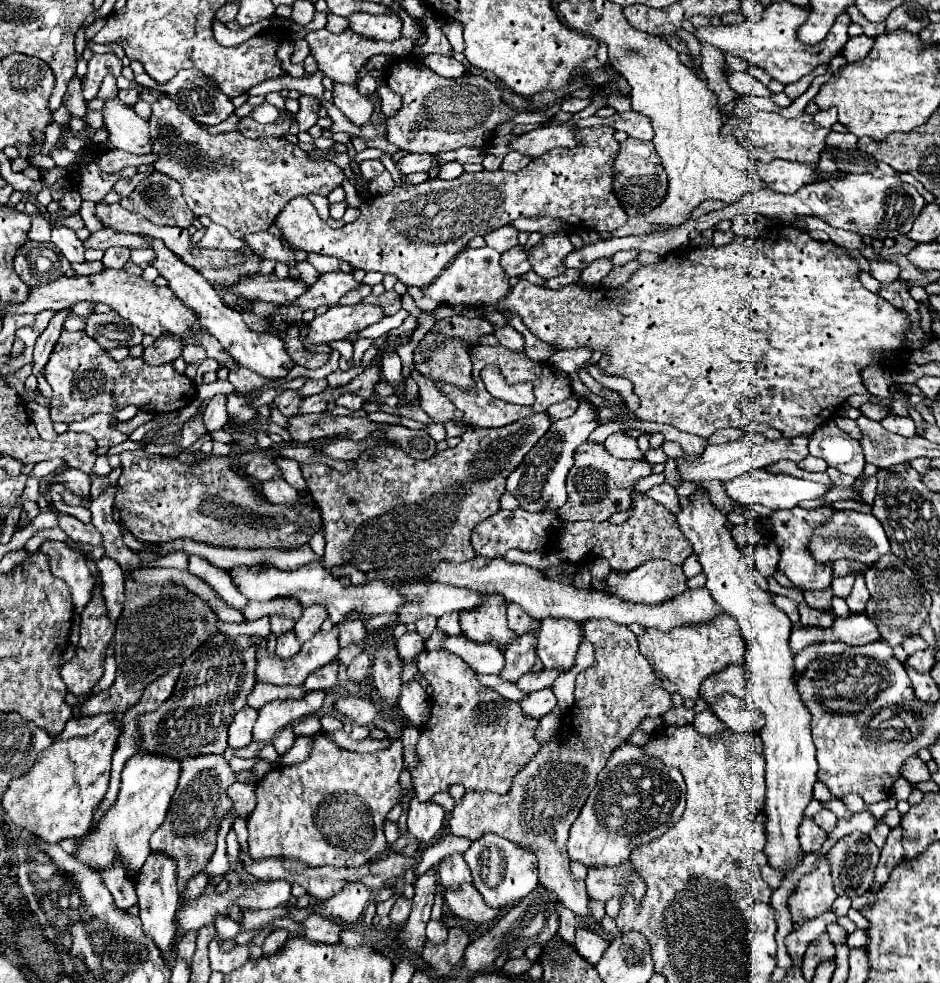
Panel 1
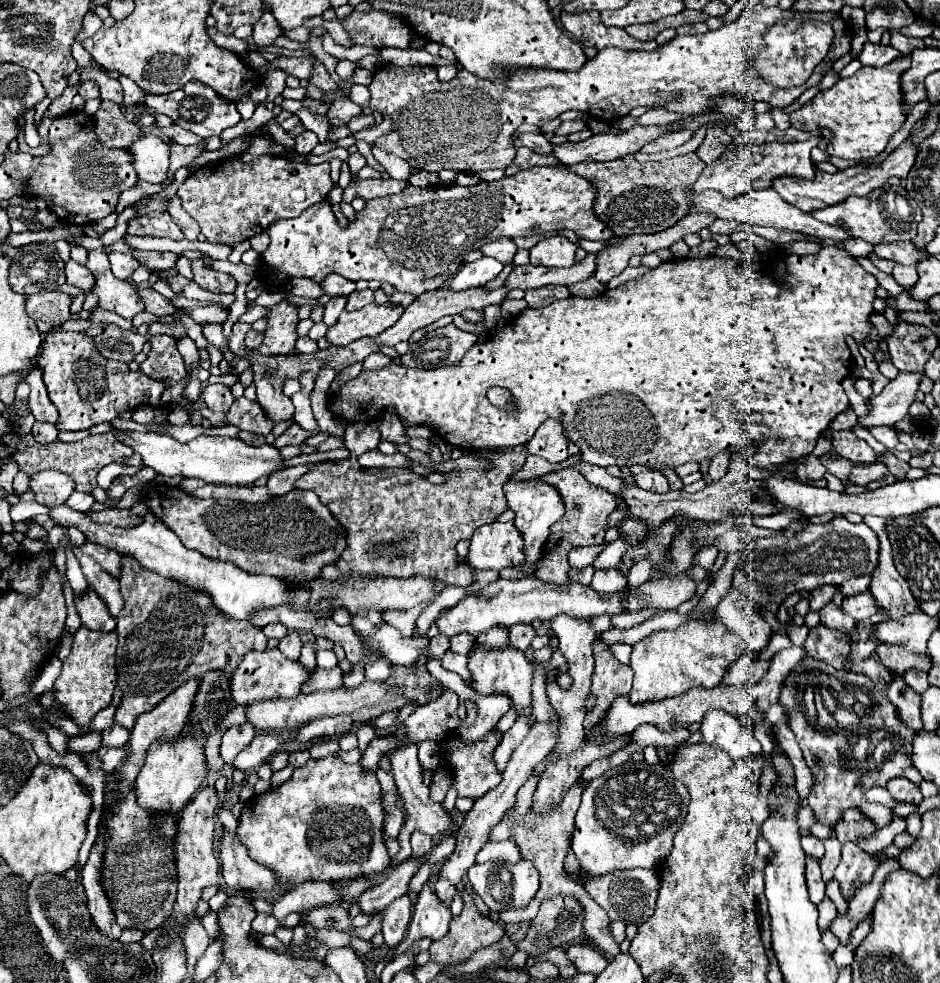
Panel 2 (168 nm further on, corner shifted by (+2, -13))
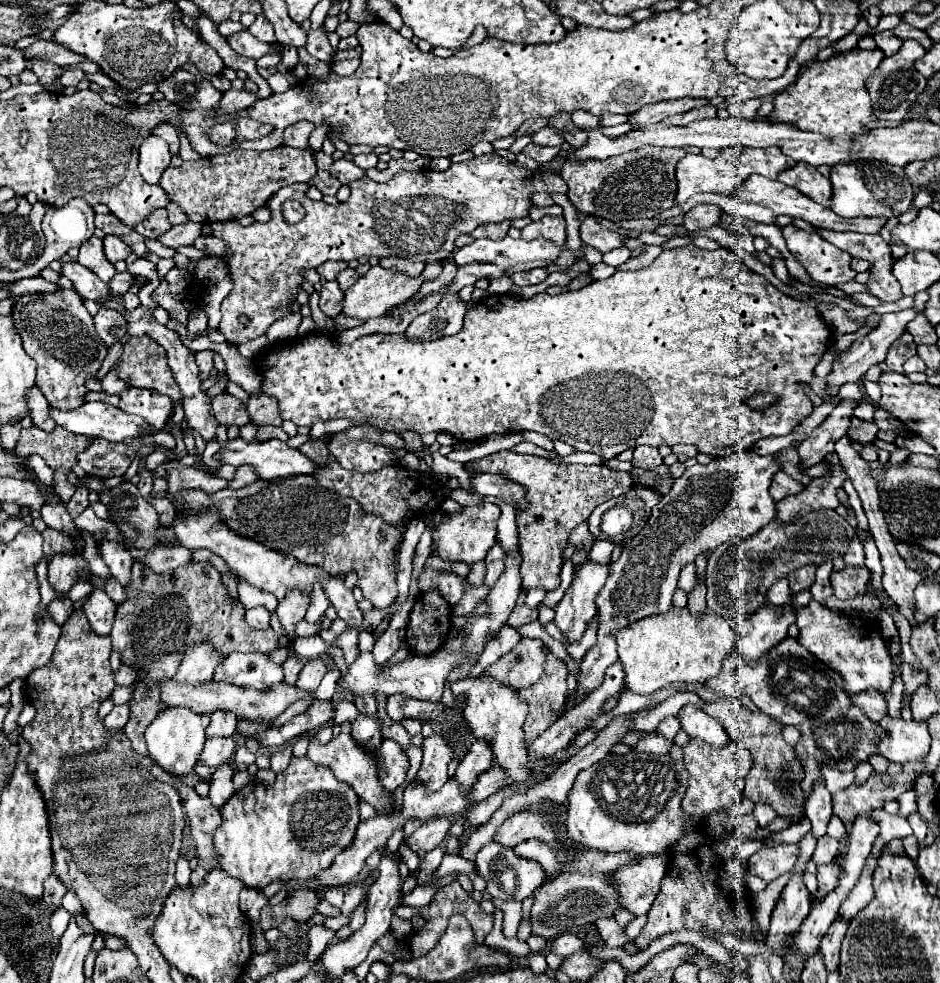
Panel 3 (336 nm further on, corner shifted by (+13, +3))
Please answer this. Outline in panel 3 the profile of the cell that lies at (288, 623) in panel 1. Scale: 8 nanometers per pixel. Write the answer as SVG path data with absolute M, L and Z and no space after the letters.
M255 606L247 610L247 624L255 630L269 628L269 618L271 618L271 612L265 606Z

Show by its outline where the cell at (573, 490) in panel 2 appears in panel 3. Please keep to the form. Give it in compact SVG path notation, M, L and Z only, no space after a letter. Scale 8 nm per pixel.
M501 450L471 462L471 470L503 474L509 480L523 484L527 488L529 508L517 516L519 544L523 554L523 588L525 590L531 590L531 588L555 590L561 584L559 572L563 566L563 550L569 544L571 532L581 522L585 522L599 504L607 502L609 498L625 494L633 486L629 472L613 472L607 466L555 464L547 458L513 454L509 450Z

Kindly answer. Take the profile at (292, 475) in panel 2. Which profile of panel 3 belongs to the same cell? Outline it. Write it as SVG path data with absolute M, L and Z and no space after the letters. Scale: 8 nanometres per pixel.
M239 466L235 478L229 482L229 488L243 488L253 484L255 480L259 480L259 476L255 474L255 470L251 466Z

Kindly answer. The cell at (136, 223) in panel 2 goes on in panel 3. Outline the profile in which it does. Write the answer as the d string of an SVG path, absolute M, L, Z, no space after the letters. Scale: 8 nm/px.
M153 210L143 222L139 222L135 226L135 230L139 234L143 234L145 238L159 238L169 228L171 228L171 224L167 220L167 212L165 210Z

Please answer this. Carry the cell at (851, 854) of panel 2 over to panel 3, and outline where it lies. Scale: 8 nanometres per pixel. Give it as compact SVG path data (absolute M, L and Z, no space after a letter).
M821 836L821 838L817 840L817 848L815 848L811 860L813 860L817 866L821 866L821 864L831 864L831 862L837 858L837 854L839 854L839 842L833 840L833 838L829 838L829 836Z

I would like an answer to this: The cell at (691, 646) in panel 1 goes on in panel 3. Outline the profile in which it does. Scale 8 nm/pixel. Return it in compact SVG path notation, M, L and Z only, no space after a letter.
M687 608L637 620L617 632L619 660L625 670L627 688L635 694L651 694L671 682L705 682L719 674L723 658L735 648L739 638L737 622L707 610L695 616Z

